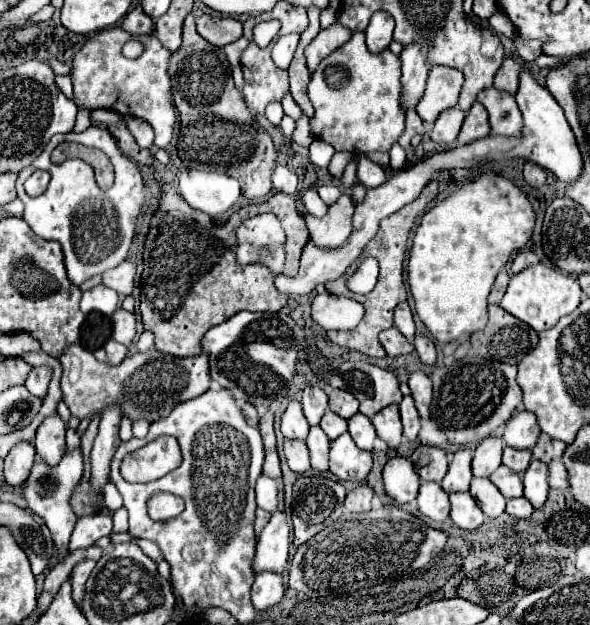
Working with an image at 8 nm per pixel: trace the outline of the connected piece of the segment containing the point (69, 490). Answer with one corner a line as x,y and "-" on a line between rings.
73,448
63,454
63,458
57,466
45,466
45,462
35,462
33,470
29,472
29,478
23,484
25,486
23,498
27,500
27,508
45,520
61,556
67,554
69,536
77,522
77,516
75,516
69,500
71,500
75,488
81,484
81,476
83,476
83,454
81,454
81,448

